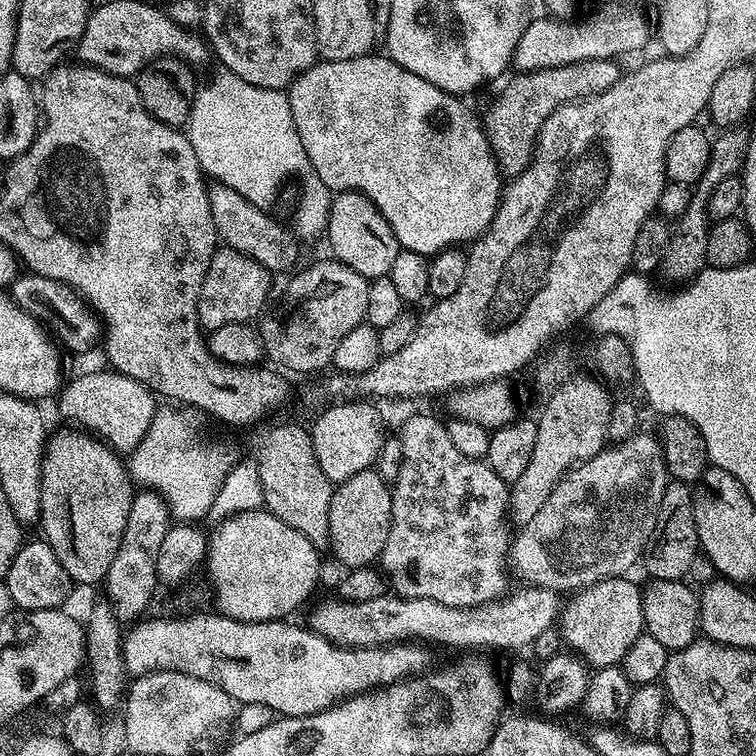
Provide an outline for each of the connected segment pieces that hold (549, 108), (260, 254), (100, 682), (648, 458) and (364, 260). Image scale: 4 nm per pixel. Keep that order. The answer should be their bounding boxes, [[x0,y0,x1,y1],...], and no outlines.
[[486,59,622,178],[208,186,300,274],[62,584,130,714],[514,434,669,594],[327,192,402,282]]

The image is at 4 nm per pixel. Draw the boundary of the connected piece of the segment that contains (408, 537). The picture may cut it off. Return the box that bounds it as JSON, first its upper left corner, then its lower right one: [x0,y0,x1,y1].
[378,416,510,608]

